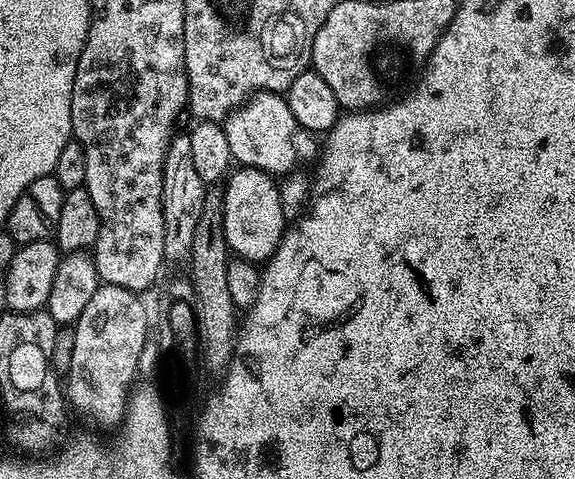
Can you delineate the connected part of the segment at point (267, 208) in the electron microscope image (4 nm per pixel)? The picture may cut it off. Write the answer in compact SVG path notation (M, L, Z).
M237 168L227 178L223 191L224 234L229 250L242 261L267 262L274 255L286 232L280 202L280 187L273 174L264 173L260 169Z

